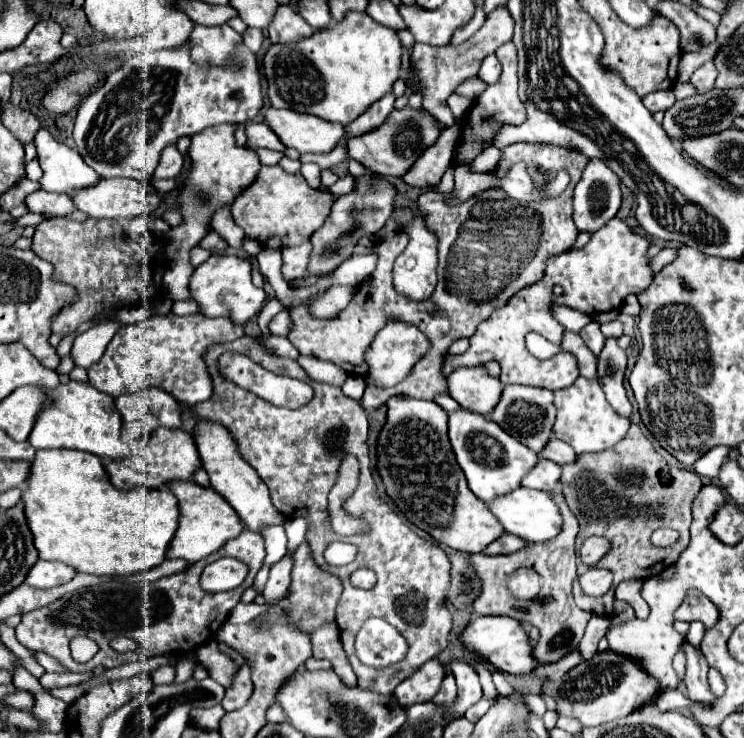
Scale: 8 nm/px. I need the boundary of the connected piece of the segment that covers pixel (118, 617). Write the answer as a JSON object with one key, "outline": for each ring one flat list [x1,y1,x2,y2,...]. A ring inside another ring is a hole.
{"outline":[[244,529,236,539,228,541,222,549,208,555,206,559,190,565,190,569,184,573,162,577,154,583,136,583,136,585,120,583,120,581,106,581,94,587,84,587,74,593,68,593,60,597,58,601,24,615,22,623,16,627,16,637,26,649,44,651,46,655,54,657,62,667,66,667,72,673,92,671,96,667,112,669,128,661,148,659,154,655,154,651,156,655,192,653,200,645,208,643,214,637,214,633,224,625,230,609,240,601,242,593,254,583,254,577,260,571,264,557,266,557,266,549,264,549,262,535],[220,557,236,557,238,561,246,563,250,569,248,577,244,579,240,587,232,591,206,593,198,583,202,569],[78,635,90,637,100,647,94,659,86,665,76,663,70,655,70,641],[120,635,136,639,138,649,130,653,114,651,110,647,110,641]]}

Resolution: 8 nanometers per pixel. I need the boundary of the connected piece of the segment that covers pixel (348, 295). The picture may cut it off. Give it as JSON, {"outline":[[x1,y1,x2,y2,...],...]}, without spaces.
{"outline":[[330,287,310,303,310,313,316,319,334,319,352,299,354,287]]}

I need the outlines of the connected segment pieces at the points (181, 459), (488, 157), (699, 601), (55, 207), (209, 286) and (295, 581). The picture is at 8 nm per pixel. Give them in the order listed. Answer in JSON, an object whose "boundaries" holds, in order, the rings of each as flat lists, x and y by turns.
{"boundaries":[[[156,429,156,433,152,433,144,449,136,451,126,461,106,463,106,471,110,475,112,485,124,491,130,491,134,487,158,489,172,481,188,481,194,475,194,471,200,467,202,467,202,461,200,461,198,451,194,449,194,439,190,433,182,429]],[[489,147,484,150,478,157,472,162,472,171,474,172,488,172,492,171,502,154,502,149,497,147]],[[692,591,680,609,676,609,676,619,678,621,700,621,704,623,706,629,714,627,720,619,720,613,716,609,716,605,706,597,702,595,700,591]],[[36,191,28,195,26,205,32,213,38,213,42,217,66,217,72,211,76,211,76,205,70,195,48,193,48,191]],[[210,255,208,261,196,267,190,279,192,299,200,305,200,313,206,317,232,317,236,323,248,323,260,309,266,299,264,289,254,287,252,283,252,265,248,259,238,255]],[[300,543,294,553,294,567,292,567,292,583,290,583,290,595,286,599,286,607,290,609,292,617,296,621,304,621,304,629,318,629,326,621,334,621,334,607,342,595,342,581,338,575,332,575,316,565,316,561,310,555,308,543]]]}

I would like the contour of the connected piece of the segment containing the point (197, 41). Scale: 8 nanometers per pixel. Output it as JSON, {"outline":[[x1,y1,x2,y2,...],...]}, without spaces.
{"outline":[[196,25,190,33,192,57,198,63,214,63,226,65,232,57,232,49,240,43,240,35,230,25,220,27,204,27]]}

